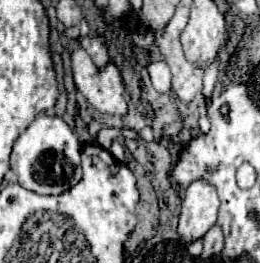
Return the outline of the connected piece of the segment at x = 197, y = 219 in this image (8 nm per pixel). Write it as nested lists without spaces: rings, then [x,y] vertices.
[[[196,179],[184,189],[178,233],[186,245],[202,237],[216,223],[218,207],[220,199],[214,185]]]

